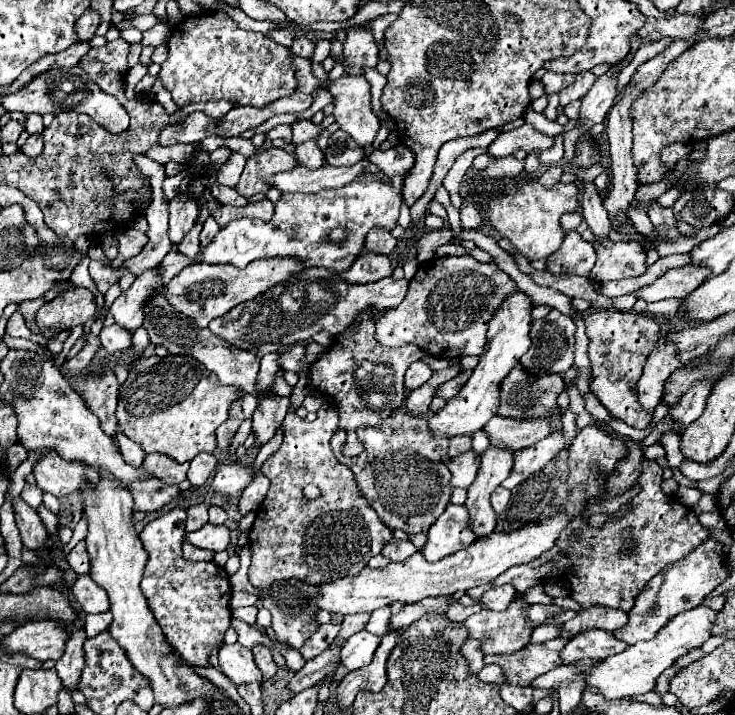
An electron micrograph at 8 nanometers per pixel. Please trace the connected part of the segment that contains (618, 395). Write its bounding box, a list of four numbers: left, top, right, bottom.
[587,309,661,429]

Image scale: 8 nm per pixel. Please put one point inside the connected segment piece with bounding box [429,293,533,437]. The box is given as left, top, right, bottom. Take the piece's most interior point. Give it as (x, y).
(508, 337)

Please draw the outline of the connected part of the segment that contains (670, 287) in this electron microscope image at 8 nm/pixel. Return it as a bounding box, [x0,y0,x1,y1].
[635,265,709,301]

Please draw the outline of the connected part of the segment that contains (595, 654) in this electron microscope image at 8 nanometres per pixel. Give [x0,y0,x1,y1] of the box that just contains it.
[561,629,629,665]

